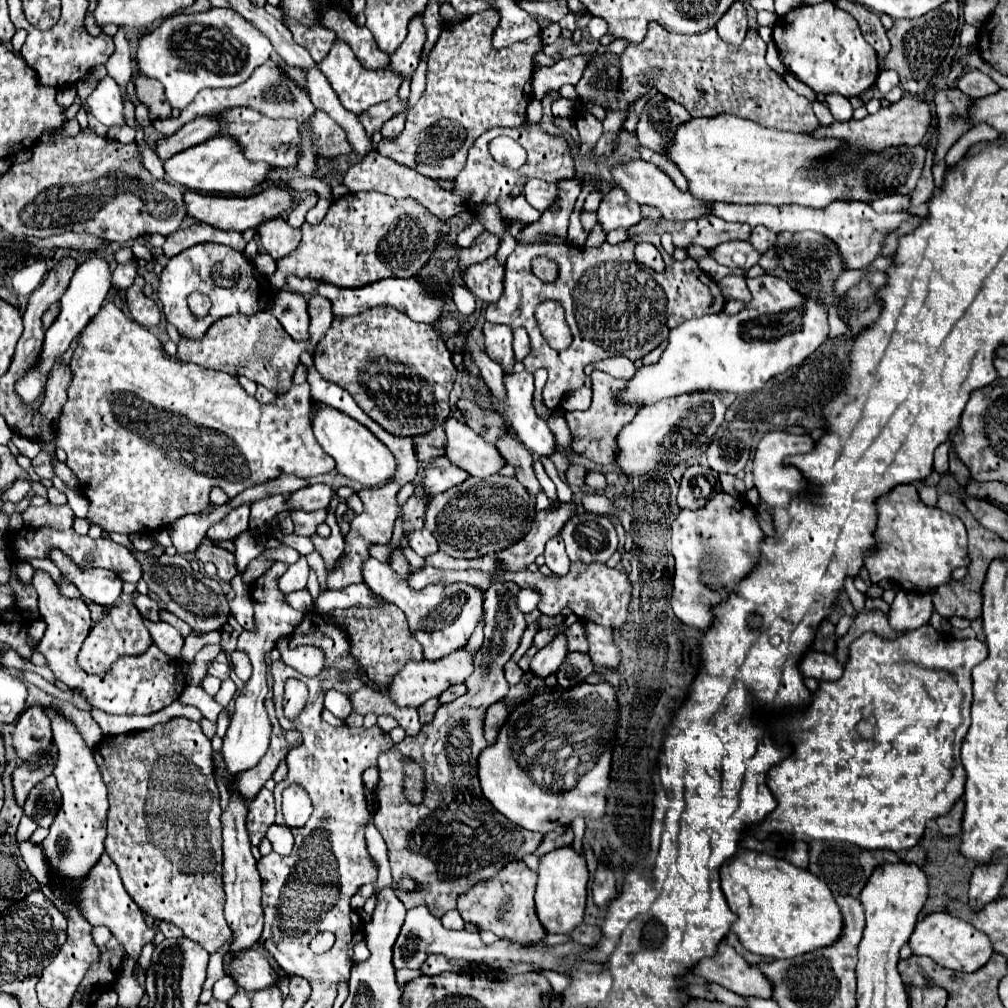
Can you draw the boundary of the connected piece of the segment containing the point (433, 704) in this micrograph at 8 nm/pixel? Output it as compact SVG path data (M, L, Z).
M432 699L432 701L424 703L424 705L418 709L418 713L420 713L420 721L422 721L422 723L432 721L432 717L434 717L434 713L436 713L436 709L438 709L438 707L440 707L438 699Z

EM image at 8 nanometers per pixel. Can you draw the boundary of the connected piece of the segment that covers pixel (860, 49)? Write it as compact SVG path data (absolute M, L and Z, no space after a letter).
M830 1L800 5L780 17L778 25L774 25L774 41L784 67L808 87L826 95L860 95L876 83L880 73L876 51L866 43L858 21L848 11L834 7Z

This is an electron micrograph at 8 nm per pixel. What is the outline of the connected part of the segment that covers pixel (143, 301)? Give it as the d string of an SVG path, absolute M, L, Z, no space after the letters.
M136 275L136 281L132 283L132 287L126 289L126 305L132 313L132 319L142 327L150 329L160 323L162 311L156 305L156 301L144 295L144 285L146 285L146 279L142 275Z

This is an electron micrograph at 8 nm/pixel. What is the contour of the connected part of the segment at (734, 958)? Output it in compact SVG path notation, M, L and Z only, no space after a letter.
M720 943L714 957L706 957L700 965L694 965L694 975L714 981L738 995L754 995L754 997L772 997L770 981L758 971L758 967L748 965L730 945Z

